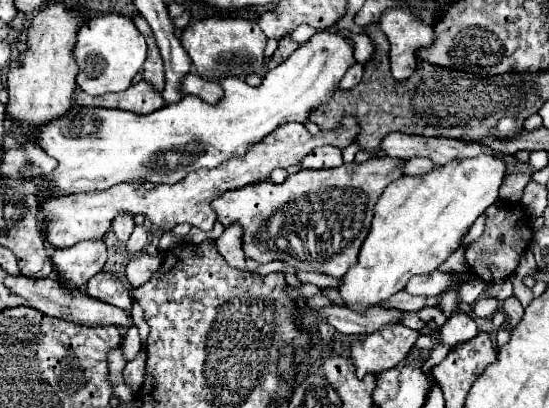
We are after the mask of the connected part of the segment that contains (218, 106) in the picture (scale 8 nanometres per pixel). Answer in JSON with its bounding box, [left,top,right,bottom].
[39,29,357,193]

